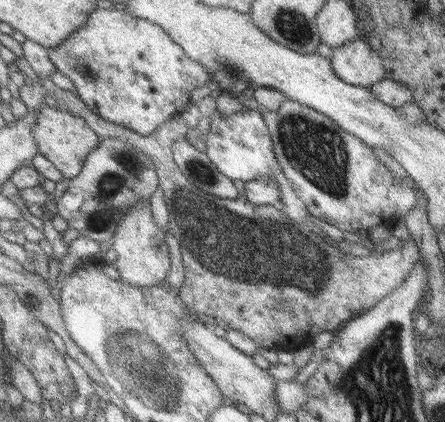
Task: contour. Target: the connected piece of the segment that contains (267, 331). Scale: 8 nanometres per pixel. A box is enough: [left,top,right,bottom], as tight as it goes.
[20,79,419,349]

